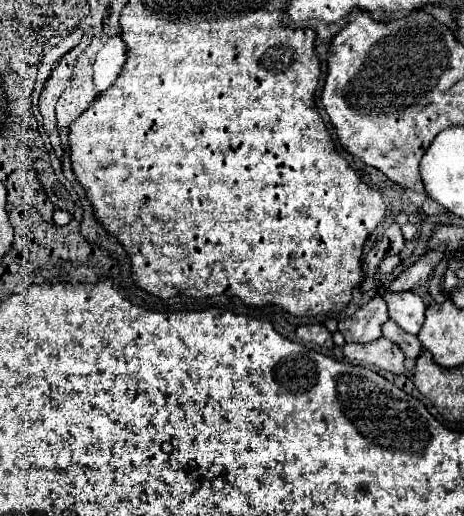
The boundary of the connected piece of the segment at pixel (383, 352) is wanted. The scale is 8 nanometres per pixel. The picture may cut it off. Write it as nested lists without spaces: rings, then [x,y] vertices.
[[[381,337],[373,343],[365,343],[365,345],[357,345],[357,343],[347,343],[343,347],[343,353],[349,361],[357,363],[357,365],[373,365],[379,369],[385,369],[393,375],[403,375],[405,373],[405,365],[403,365],[403,351],[399,351],[399,345],[395,345],[393,341]]]

